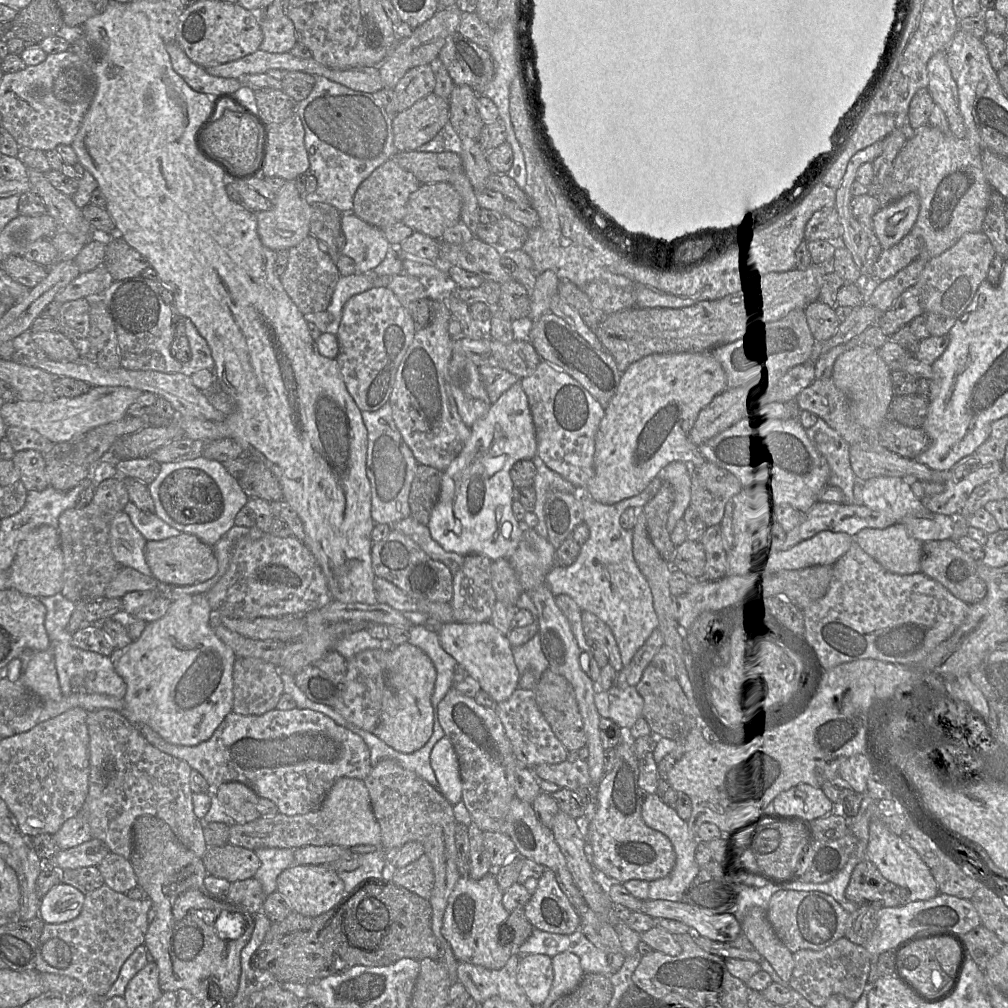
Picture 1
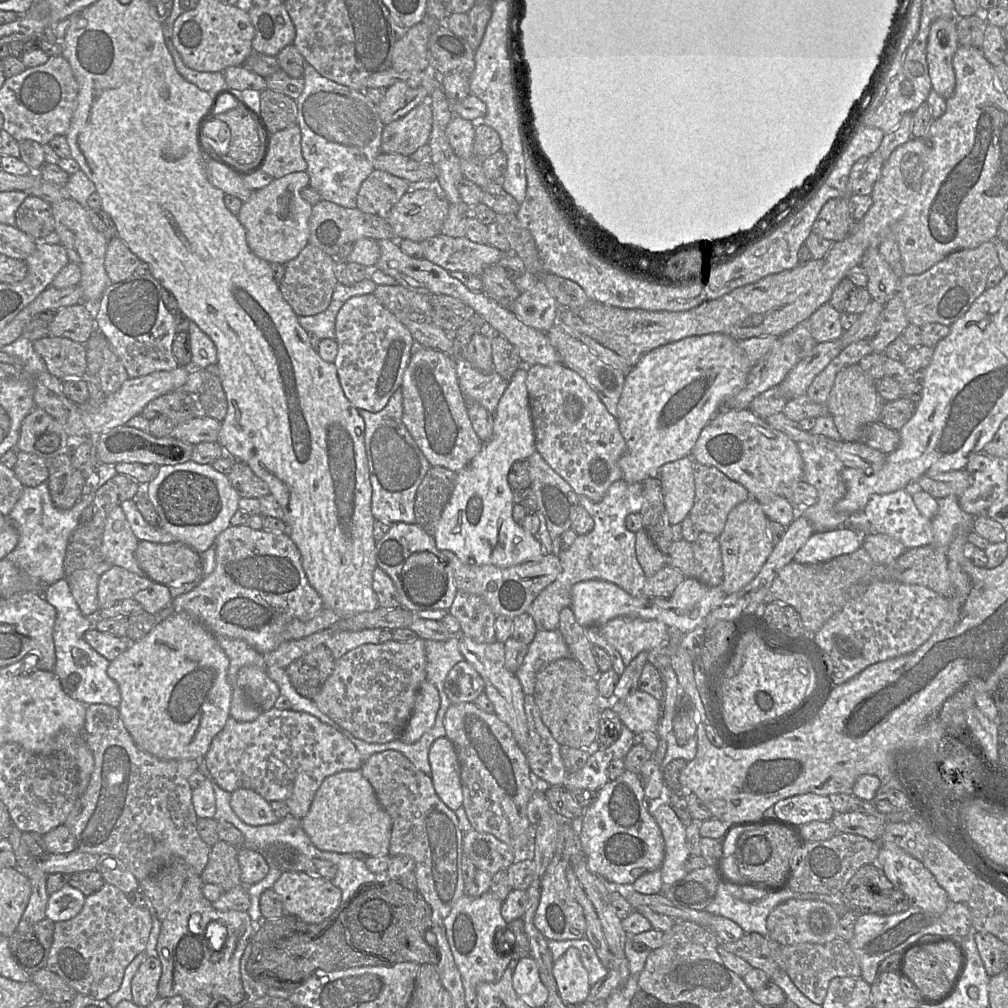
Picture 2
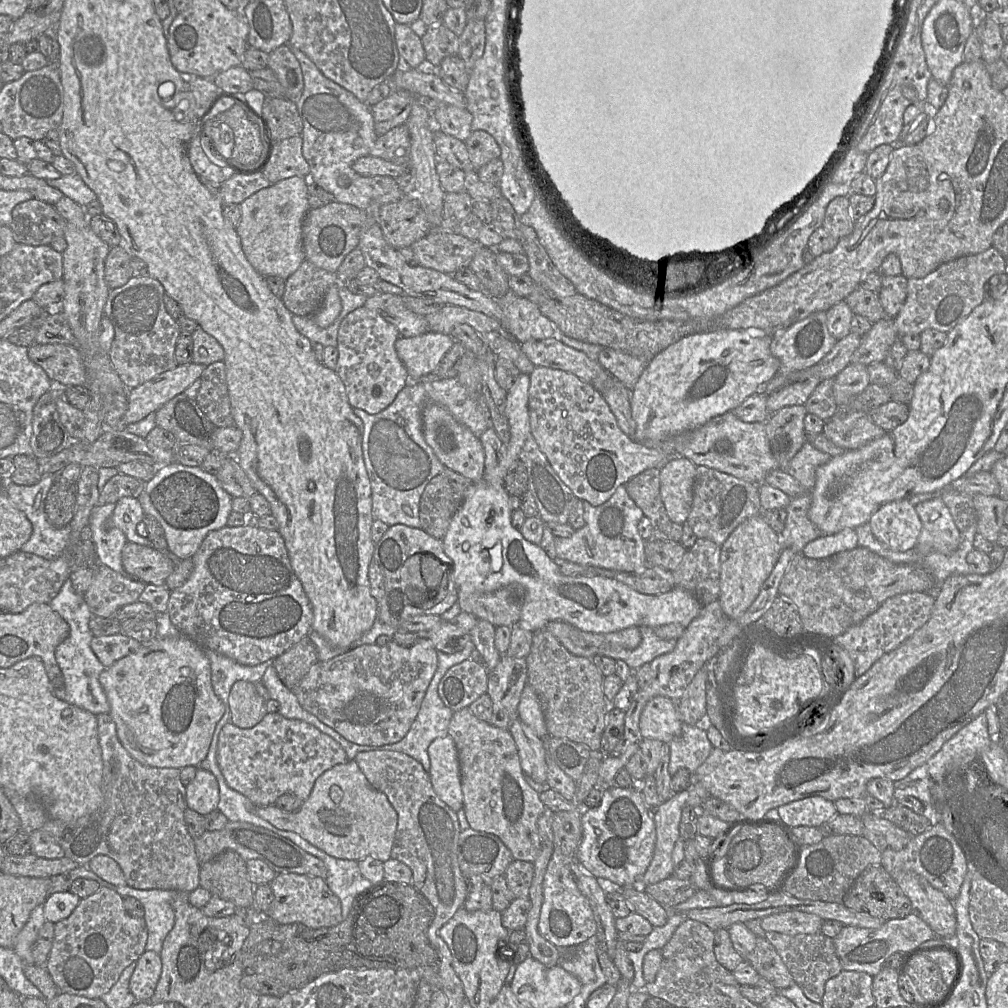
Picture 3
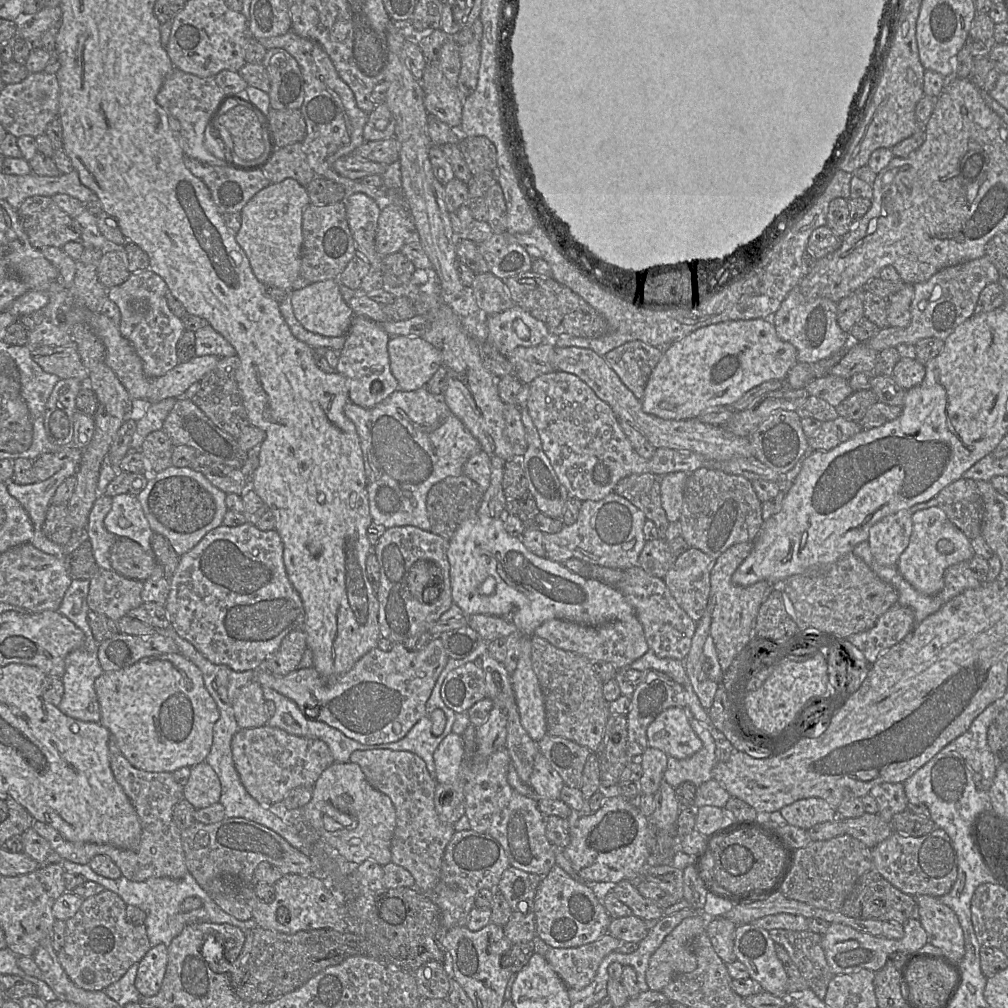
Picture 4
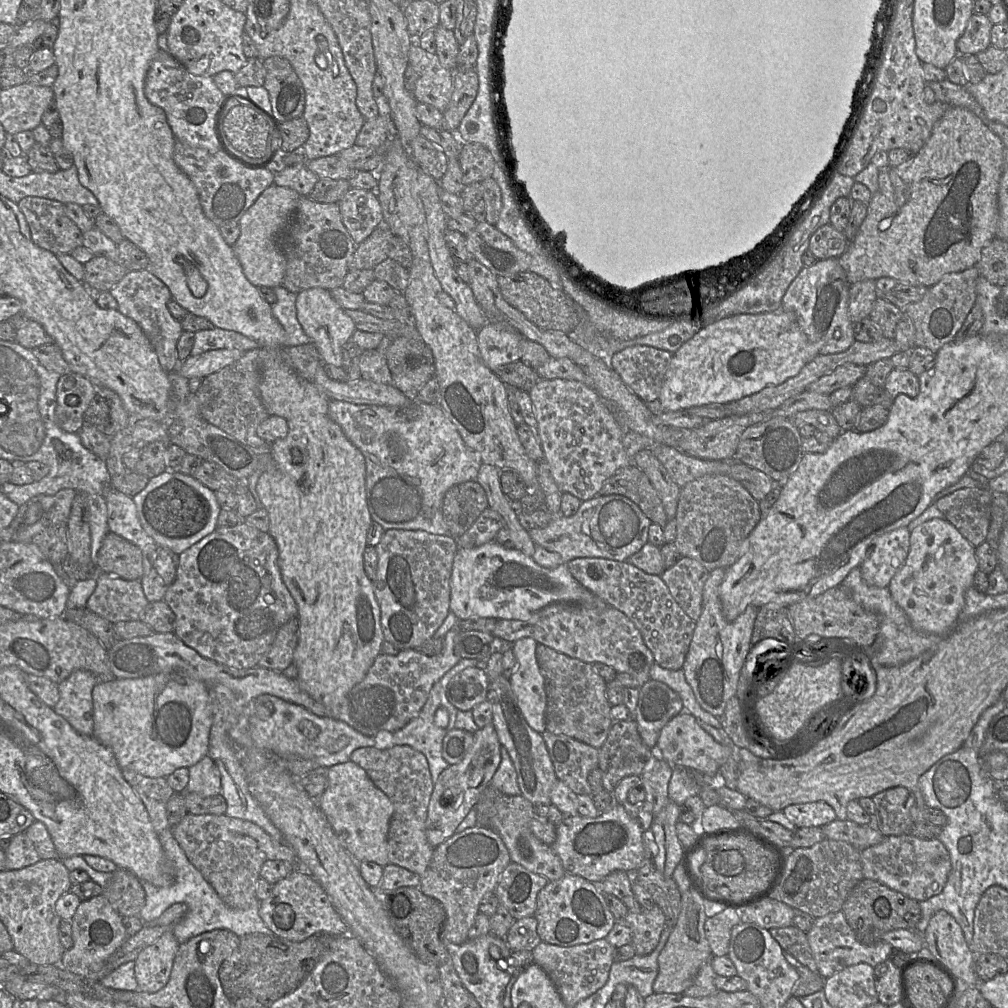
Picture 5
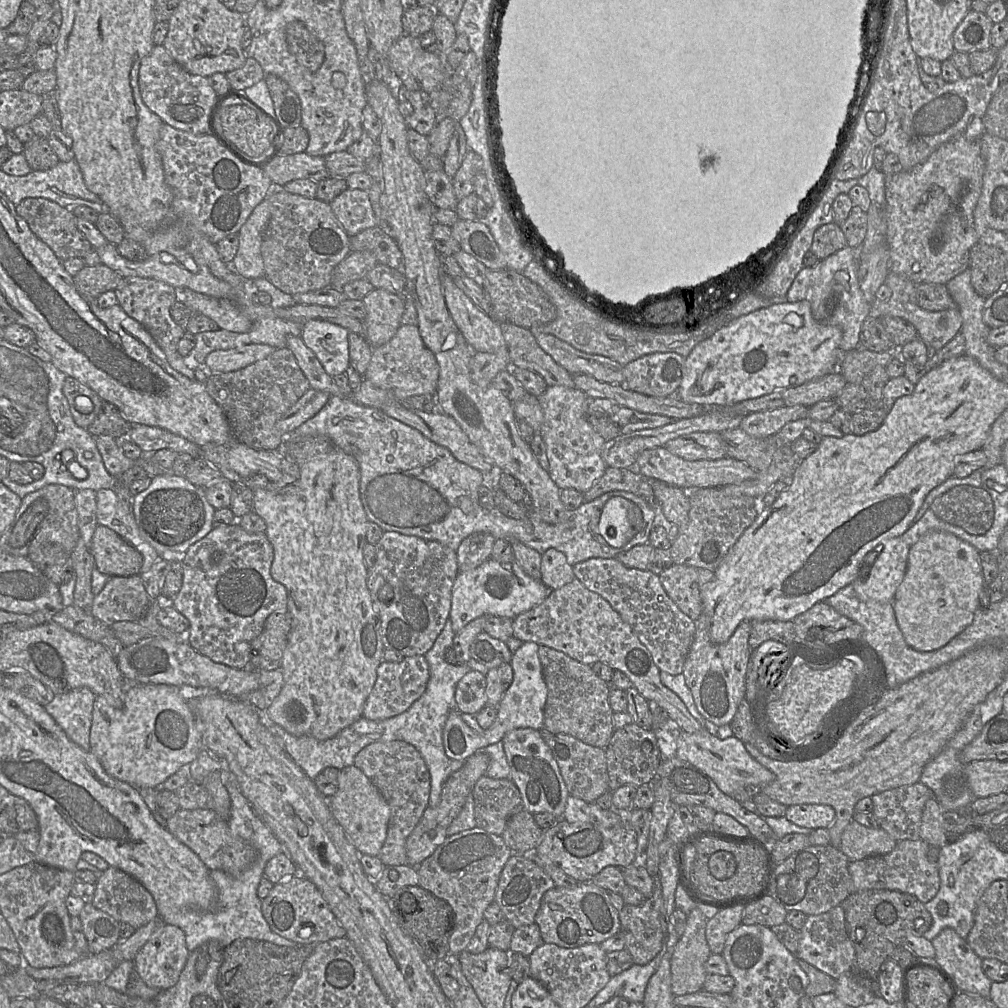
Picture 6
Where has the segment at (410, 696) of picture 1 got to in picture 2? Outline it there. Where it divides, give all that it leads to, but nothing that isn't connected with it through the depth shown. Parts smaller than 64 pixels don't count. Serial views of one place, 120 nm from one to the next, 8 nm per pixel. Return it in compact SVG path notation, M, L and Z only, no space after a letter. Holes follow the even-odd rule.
M423 681L418 689L412 713L399 739L406 744L417 742L433 727L439 706L437 688L431 682Z

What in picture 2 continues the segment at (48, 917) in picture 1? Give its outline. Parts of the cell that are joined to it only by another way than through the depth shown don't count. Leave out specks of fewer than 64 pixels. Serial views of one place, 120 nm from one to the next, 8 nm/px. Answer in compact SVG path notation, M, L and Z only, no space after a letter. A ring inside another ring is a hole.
M65 885L49 896L46 918L54 923L74 918L81 912L85 898L86 896L77 888Z

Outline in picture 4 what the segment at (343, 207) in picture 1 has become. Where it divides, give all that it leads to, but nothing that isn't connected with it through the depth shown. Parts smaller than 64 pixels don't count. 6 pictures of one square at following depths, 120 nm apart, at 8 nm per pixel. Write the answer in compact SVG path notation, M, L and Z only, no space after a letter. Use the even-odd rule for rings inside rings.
M292 30L288 31L286 34L283 35L261 38L257 40L267 50L273 48L281 48L286 50L290 55L295 58L300 66L304 79L305 90L305 98L300 110L306 122L307 130L306 137L302 141L302 151L306 154L309 165L311 166L316 176L332 180L342 185L345 189L345 198L350 197L354 193L364 193L367 196L376 200L377 202L381 202L382 204L391 204L386 201L386 189L391 188L387 188L385 182L381 187L367 186L361 181L341 176L334 170L333 165L337 159L342 156L351 154L356 148L358 148L365 142L363 131L367 123L369 114L358 107L353 91L341 79L331 58L325 52L325 50L315 41L301 37Z

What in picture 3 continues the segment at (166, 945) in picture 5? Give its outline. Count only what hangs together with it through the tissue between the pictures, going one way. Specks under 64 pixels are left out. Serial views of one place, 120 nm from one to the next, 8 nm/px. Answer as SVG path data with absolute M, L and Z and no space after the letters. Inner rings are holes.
M145 951L137 961L130 978L130 991L137 1001L146 1002L154 995L162 973L162 961L159 954Z

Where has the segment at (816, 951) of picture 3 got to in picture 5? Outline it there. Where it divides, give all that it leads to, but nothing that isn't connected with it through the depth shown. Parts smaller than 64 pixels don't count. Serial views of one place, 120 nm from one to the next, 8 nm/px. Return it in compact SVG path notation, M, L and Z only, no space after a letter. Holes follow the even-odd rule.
M795 926L773 928L769 930L771 936L778 942L783 952L790 953L803 966L811 972L818 973L818 967L814 960L807 933Z

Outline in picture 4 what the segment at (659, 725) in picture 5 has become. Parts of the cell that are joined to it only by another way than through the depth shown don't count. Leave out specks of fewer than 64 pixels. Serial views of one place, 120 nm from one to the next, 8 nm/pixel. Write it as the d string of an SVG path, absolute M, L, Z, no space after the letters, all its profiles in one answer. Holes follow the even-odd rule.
M650 669L642 683L634 690L631 697L630 710L627 718L627 752L632 758L640 758L649 747L647 739L647 728L651 722L664 710L670 707L685 707L686 691L682 685L673 680L664 672Z

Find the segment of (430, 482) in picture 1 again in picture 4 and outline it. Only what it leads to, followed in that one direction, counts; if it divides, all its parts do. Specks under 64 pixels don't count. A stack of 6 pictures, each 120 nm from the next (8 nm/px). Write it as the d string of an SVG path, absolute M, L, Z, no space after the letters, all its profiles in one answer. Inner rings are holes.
M451 476L434 484L427 494L430 532L450 541L459 526L477 517L484 492L468 476Z

